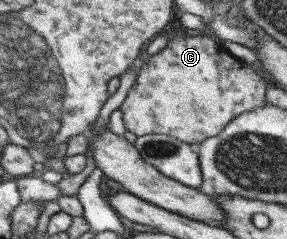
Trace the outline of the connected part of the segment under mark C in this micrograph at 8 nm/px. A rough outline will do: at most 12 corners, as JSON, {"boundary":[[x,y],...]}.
{"boundary":[[169,37],[120,106],[137,137],[185,144],[268,104],[251,65]]}

